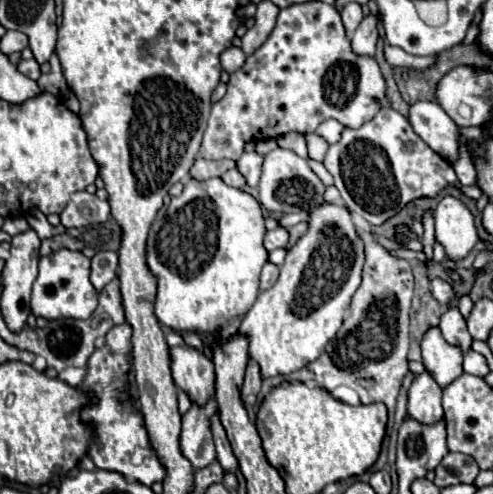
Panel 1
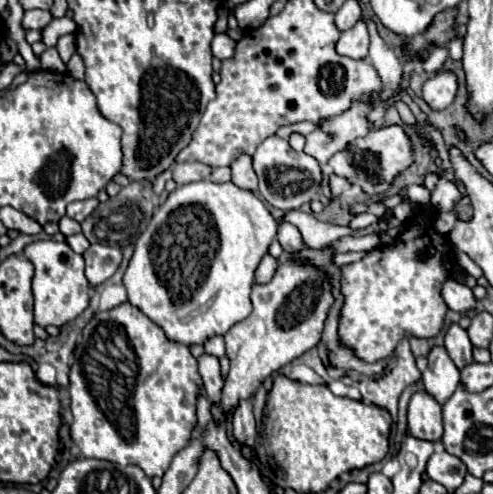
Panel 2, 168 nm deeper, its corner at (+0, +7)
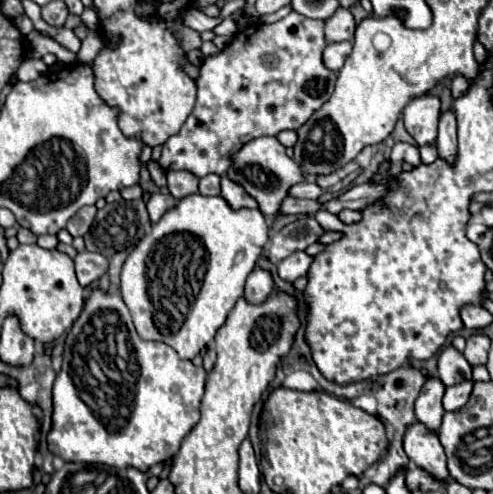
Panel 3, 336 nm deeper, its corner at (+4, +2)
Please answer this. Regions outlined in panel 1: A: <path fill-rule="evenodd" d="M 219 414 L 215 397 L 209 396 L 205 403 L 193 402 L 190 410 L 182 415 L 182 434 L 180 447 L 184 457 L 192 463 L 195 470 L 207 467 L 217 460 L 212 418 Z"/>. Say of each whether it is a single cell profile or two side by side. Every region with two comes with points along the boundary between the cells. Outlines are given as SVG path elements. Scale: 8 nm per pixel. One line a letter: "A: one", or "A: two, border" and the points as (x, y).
A: one

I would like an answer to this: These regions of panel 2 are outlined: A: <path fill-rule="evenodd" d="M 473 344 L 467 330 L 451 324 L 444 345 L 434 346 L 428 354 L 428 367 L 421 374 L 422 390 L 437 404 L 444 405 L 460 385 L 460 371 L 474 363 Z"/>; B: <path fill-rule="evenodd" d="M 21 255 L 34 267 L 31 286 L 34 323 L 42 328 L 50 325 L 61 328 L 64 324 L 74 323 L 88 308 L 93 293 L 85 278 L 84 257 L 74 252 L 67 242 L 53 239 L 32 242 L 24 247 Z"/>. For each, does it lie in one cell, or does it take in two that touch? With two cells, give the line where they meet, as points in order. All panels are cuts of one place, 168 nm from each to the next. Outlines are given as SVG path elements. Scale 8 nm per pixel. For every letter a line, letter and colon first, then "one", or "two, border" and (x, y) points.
A: two, border (443, 346), (449, 359), (461, 370)
B: one

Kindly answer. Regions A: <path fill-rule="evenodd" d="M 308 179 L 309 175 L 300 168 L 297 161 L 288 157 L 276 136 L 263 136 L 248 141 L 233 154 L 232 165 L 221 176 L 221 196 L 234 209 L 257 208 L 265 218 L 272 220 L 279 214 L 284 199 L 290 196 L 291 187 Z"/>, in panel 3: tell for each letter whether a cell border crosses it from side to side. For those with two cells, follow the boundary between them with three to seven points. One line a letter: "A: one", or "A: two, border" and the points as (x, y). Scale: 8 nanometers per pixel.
A: two, border (226, 174), (254, 199), (257, 208)

